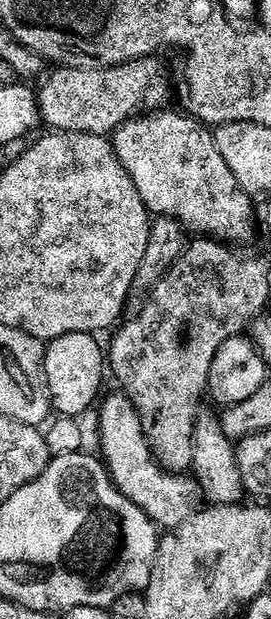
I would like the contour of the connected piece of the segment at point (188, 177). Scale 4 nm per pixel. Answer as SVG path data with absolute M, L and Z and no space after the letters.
M158 111L153 115L143 115L133 121L119 125L112 137L112 144L120 163L128 171L140 199L144 199L146 208L158 217L173 217L182 224L190 235L201 235L221 243L239 247L254 237L255 202L237 185L236 176L214 142L214 134L201 121L189 116L181 117L171 111Z

